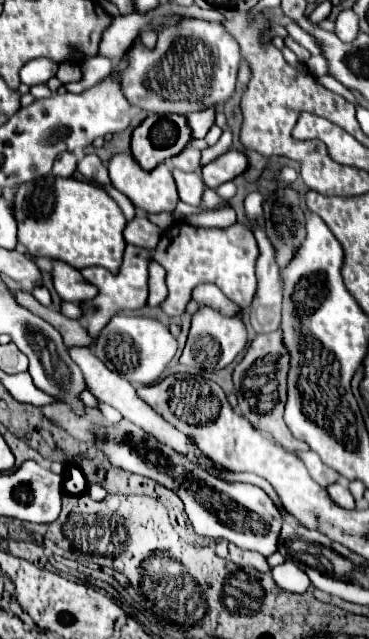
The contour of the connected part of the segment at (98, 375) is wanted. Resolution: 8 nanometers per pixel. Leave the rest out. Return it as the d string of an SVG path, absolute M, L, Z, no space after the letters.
M71 348L69 354L71 354L71 358L77 362L77 366L81 368L81 372L83 372L83 376L85 376L85 380L87 380L89 392L91 392L95 398L99 398L99 400L111 404L113 408L117 408L117 410L123 414L123 418L133 420L135 424L139 424L139 426L141 426L145 432L149 432L151 436L159 438L161 442L167 442L167 444L169 444L171 448L175 448L175 450L181 450L181 454L187 456L189 452L195 452L197 456L203 456L203 454L197 450L197 446L195 446L183 432L175 430L175 426L171 426L171 424L165 422L157 412L153 412L153 410L137 396L135 388L133 388L127 380L123 380L123 378L119 378L117 374L113 374L111 370L107 370L107 366L103 366L103 362L99 362L99 358L95 358L95 354L93 354L89 348Z

